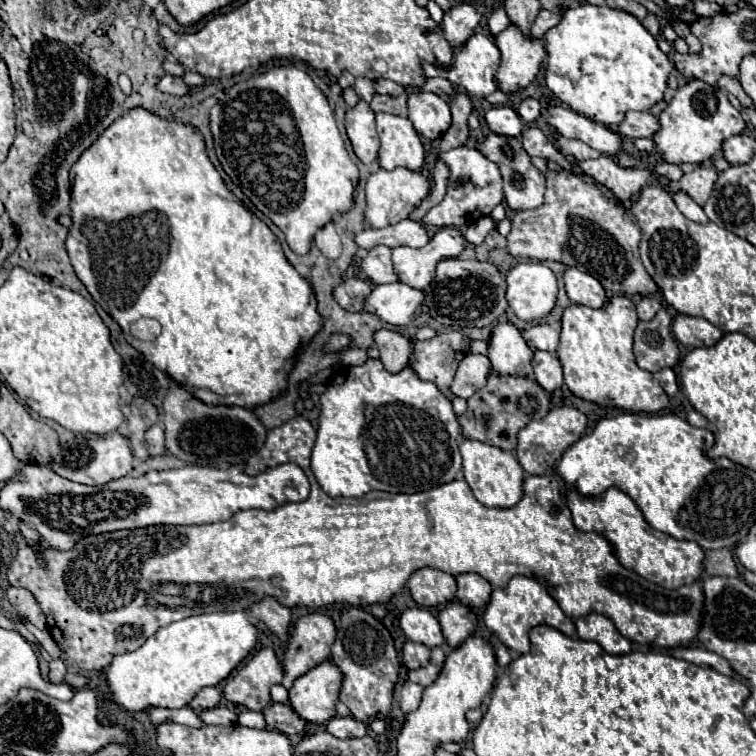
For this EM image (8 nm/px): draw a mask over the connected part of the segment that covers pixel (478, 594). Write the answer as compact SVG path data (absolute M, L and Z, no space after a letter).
M462 573L456 577L458 583L458 591L456 591L456 599L462 601L462 605L466 607L486 607L492 587L490 583L476 575L476 573Z

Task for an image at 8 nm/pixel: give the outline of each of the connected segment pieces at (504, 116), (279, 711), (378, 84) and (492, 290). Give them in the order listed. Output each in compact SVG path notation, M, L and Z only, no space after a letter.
M492 107L486 113L486 123L494 133L506 135L506 137L520 137L520 133L524 129L522 119L510 107Z
M272 703L268 709L262 711L264 719L266 719L266 727L268 729L276 729L282 731L284 735L294 735L294 733L302 733L306 727L306 721L302 721L294 709L290 705L282 705L282 703Z
M380 77L380 79L374 79L374 91L376 93L402 93L402 87Z
M442 259L436 265L434 281L426 287L424 305L428 313L442 325L452 329L486 327L494 323L508 307L506 303L506 281L504 275L492 265L482 261L464 259Z

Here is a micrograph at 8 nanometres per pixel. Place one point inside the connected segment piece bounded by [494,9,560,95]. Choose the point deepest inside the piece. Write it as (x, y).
(521, 57)

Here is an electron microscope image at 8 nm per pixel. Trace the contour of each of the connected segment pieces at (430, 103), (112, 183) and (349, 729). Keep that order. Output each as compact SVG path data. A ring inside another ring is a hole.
M418 93L408 97L408 119L416 133L426 139L436 139L450 127L450 107L434 93Z
M134 107L134 109L130 109L128 113L124 113L122 117L118 117L118 121L114 121L114 125L110 125L110 129L106 129L106 133L102 133L102 137L98 137L98 141L94 141L94 145L90 145L90 149L86 149L86 153L82 153L82 157L78 157L78 161L76 161L76 163L72 165L72 169L70 169L70 181L72 181L72 187L70 187L70 197L72 197L72 201L70 201L70 209L72 209L72 227L70 227L70 231L68 231L66 251L68 251L68 255L70 255L70 261L72 261L72 267L74 267L76 275L78 275L78 279L86 285L86 289L88 289L90 295L92 295L92 299L94 299L94 301L122 327L122 331L124 331L124 335L126 335L126 341L128 341L132 347L136 347L148 361L152 361L160 371L168 373L176 383L180 383L180 385L184 385L186 389L190 389L190 393L194 393L194 397L198 397L200 401L206 401L206 405L220 405L220 403L222 403L222 405L238 405L238 407L254 409L256 405L268 403L268 401L272 401L274 397L278 397L278 395L282 393L282 389L286 389L288 373L290 373L290 369L294 367L294 363L292 363L292 361L294 361L294 351L298 349L298 345L300 345L302 341L312 339L312 337L320 331L320 327L322 327L322 317L318 317L318 311L316 311L316 297L312 295L310 283L288 263L288 259L284 257L282 247L280 247L276 235L268 229L268 225L266 225L264 221L260 221L250 209L246 209L246 207L242 205L242 201L226 187L224 179L220 177L220 173L218 173L216 167L212 165L212 161L208 159L204 137L196 131L196 127L186 125L186 123L182 123L180 119L164 119L164 117L160 117L160 115L156 115L156 113L148 111L148 109ZM140 317L152 317L152 319L156 319L156 323L158 323L156 329L158 329L158 331L156 331L156 339L154 339L154 341L140 341L140 339L132 337L130 325L132 325L134 321L138 321L138 319L151 319Z
M332 717L326 723L326 731L332 733L338 739L348 739L348 737L364 737L366 735L366 725L362 721L356 721L354 717Z

